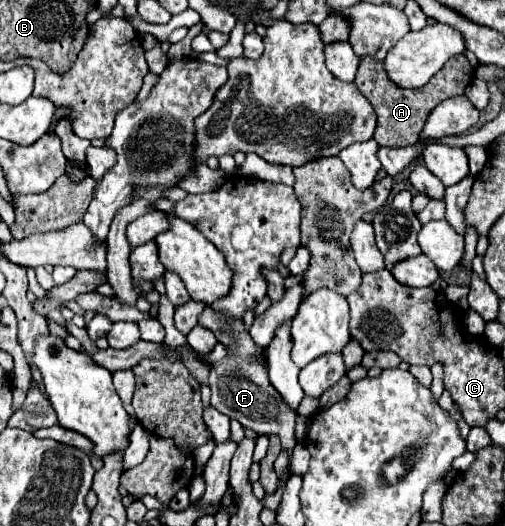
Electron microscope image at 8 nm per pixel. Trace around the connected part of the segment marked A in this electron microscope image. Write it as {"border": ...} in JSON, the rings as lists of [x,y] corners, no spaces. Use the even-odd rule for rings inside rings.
{"border":[[[455,55],[451,57],[443,69],[439,73],[435,73],[431,77],[431,81],[427,85],[423,85],[421,89],[401,89],[395,83],[389,81],[385,69],[381,67],[383,63],[375,63],[369,57],[361,59],[357,77],[355,77],[355,85],[359,87],[359,91],[369,99],[369,103],[373,105],[375,113],[377,113],[377,129],[375,129],[375,141],[381,147],[407,147],[407,145],[415,145],[419,139],[419,133],[425,125],[427,115],[431,113],[431,109],[435,105],[439,105],[441,101],[455,97],[455,95],[463,95],[465,87],[471,83],[473,79],[473,67],[467,61],[465,55]]]}

